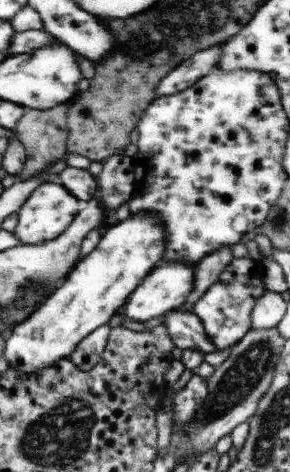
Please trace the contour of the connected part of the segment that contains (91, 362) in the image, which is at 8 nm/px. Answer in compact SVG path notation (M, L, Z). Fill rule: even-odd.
M108 324L100 326L89 336L86 336L69 356L71 362L78 366L83 372L91 370L99 362L101 354L108 342L112 328Z

